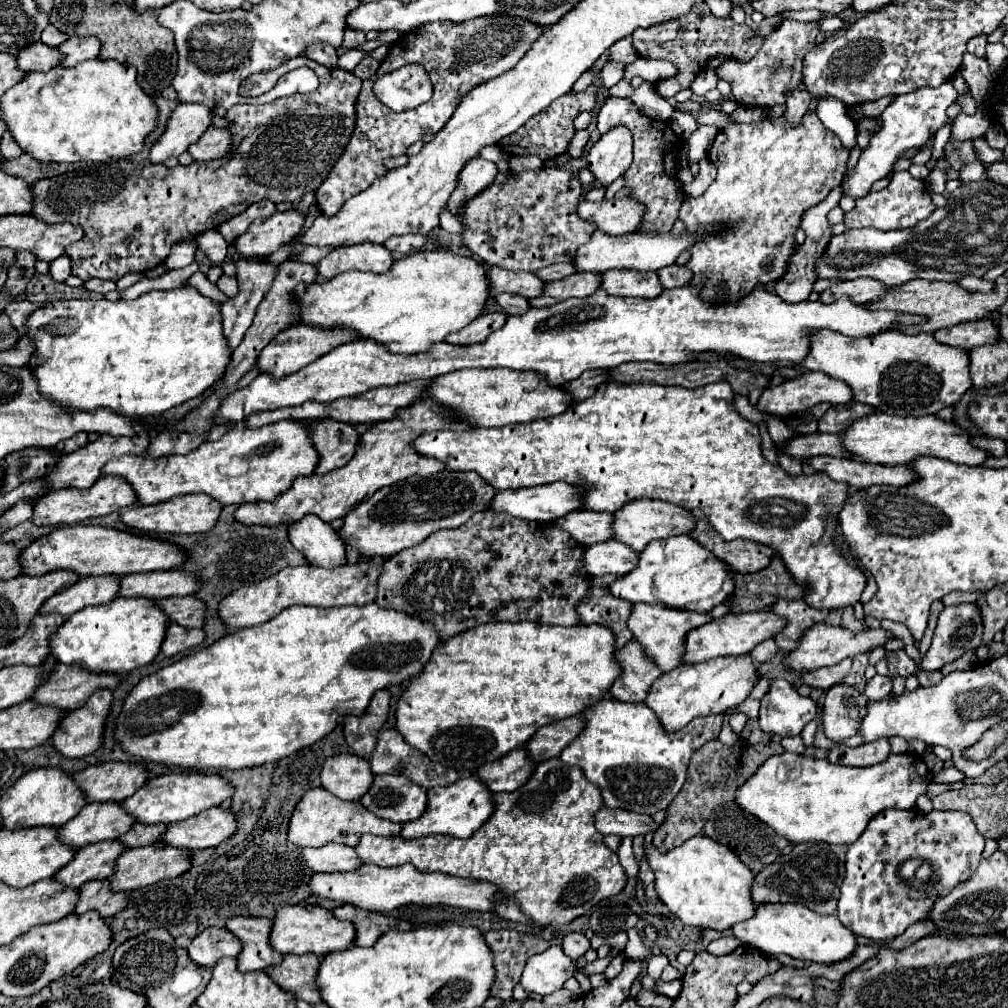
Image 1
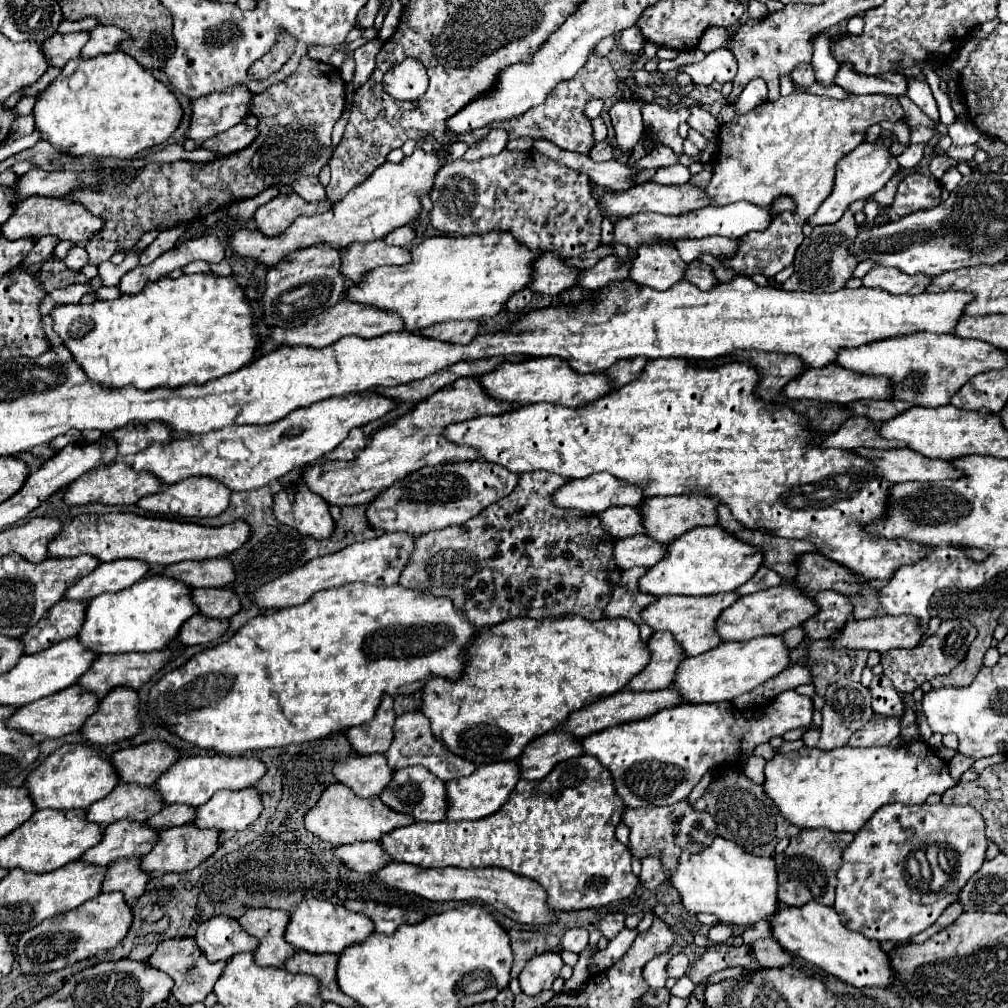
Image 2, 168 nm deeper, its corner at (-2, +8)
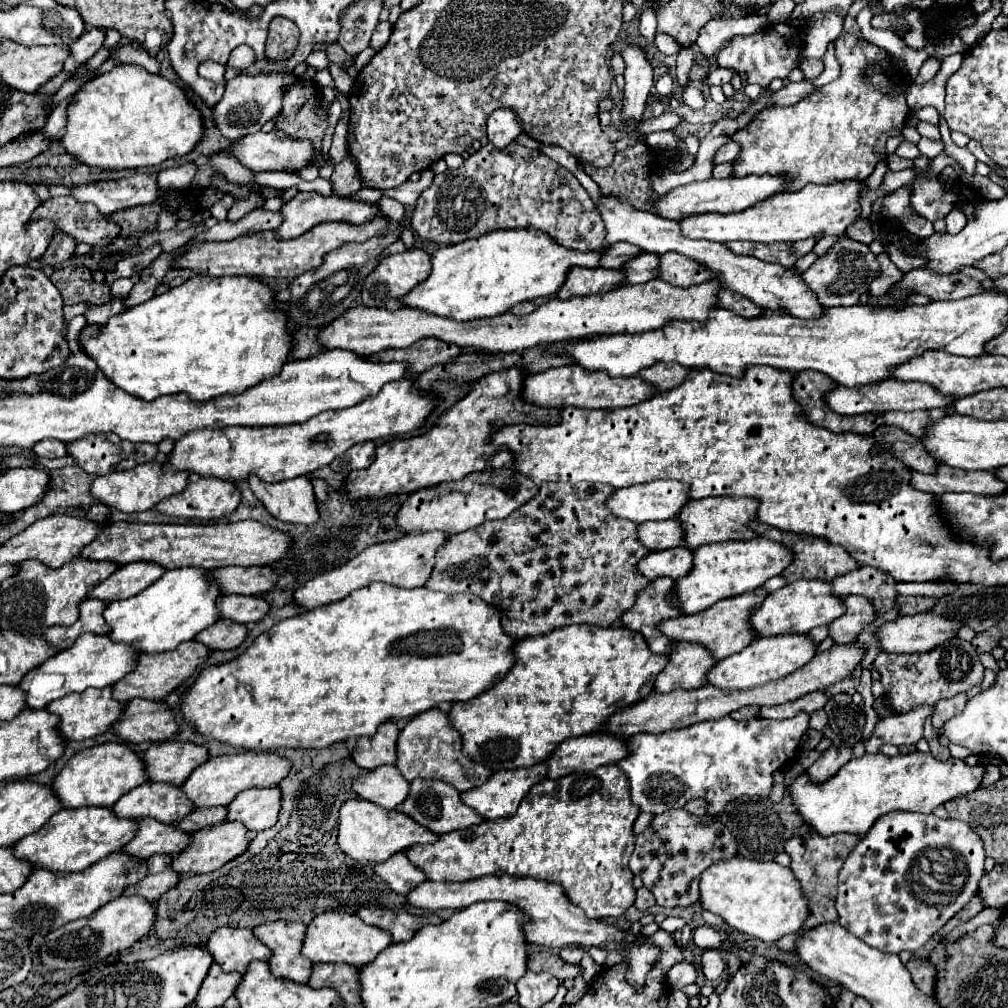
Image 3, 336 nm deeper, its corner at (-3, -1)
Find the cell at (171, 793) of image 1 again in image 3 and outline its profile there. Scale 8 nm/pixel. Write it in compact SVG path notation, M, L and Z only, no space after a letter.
M236 753L236 755L222 755L212 757L204 765L200 765L182 785L184 793L196 807L218 807L228 805L240 791L250 787L274 787L278 785L292 769L290 759L280 757L276 753Z

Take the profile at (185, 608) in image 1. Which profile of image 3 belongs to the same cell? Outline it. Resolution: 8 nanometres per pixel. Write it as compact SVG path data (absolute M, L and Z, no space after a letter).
M222 595L218 599L218 609L222 617L232 619L236 623L256 623L268 613L268 601L254 595Z

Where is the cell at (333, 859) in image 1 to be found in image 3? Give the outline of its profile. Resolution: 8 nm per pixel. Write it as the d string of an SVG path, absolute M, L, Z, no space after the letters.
M404 853L392 855L392 859L386 859L376 865L376 873L396 891L396 893L410 893L412 887L418 887L418 883L426 881L424 871L414 867L410 859Z

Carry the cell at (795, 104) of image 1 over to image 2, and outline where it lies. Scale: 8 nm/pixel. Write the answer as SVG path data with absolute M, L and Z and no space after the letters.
M799 64L793 72L791 72L791 80L793 84L799 86L799 90L807 90L815 84L815 76L813 76L813 68L811 64Z

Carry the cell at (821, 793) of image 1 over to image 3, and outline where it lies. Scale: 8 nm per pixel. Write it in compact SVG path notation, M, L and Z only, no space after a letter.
M866 753L862 757L850 759L832 779L826 783L810 783L808 775L800 775L792 781L790 793L794 795L794 803L806 823L812 825L814 831L820 835L834 835L834 833L854 833L858 837L864 837L868 829L874 825L874 821L890 811L916 811L916 813L932 813L938 805L944 805L946 801L966 795L970 791L976 791L980 787L980 781L984 777L984 765L966 765L962 759L950 757L948 761L938 761L932 753L906 753L896 757L886 757L882 753Z

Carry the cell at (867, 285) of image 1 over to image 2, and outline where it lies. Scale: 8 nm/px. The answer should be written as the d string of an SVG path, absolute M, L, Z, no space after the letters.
M883 266L871 268L863 278L863 286L881 288L891 294L919 294L919 292L925 292L929 282L931 278L925 274L909 276L899 272L897 268L883 268Z

